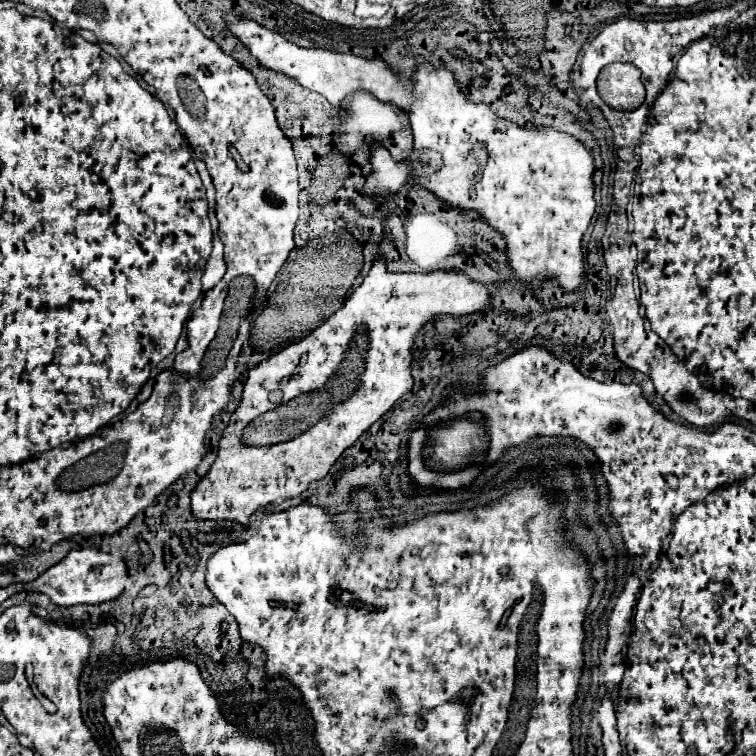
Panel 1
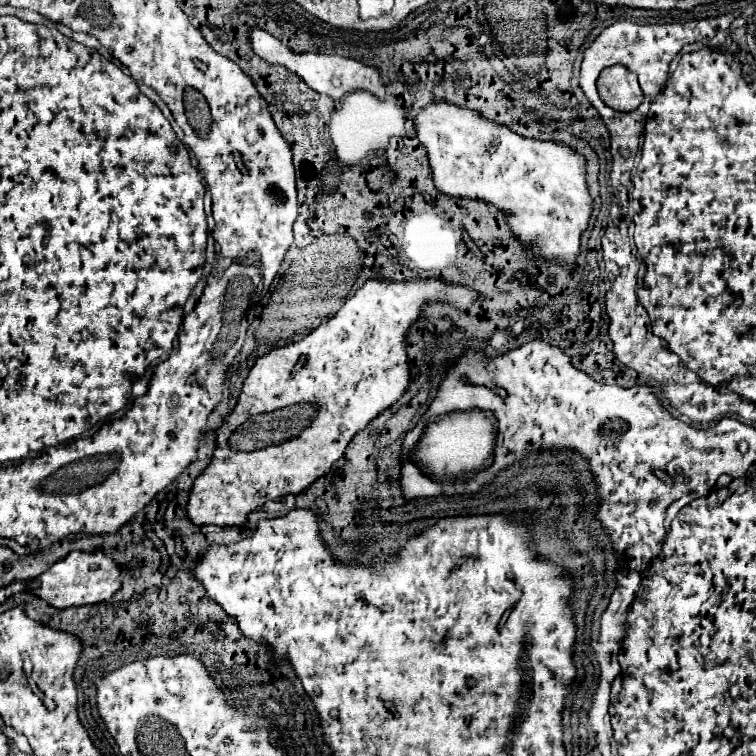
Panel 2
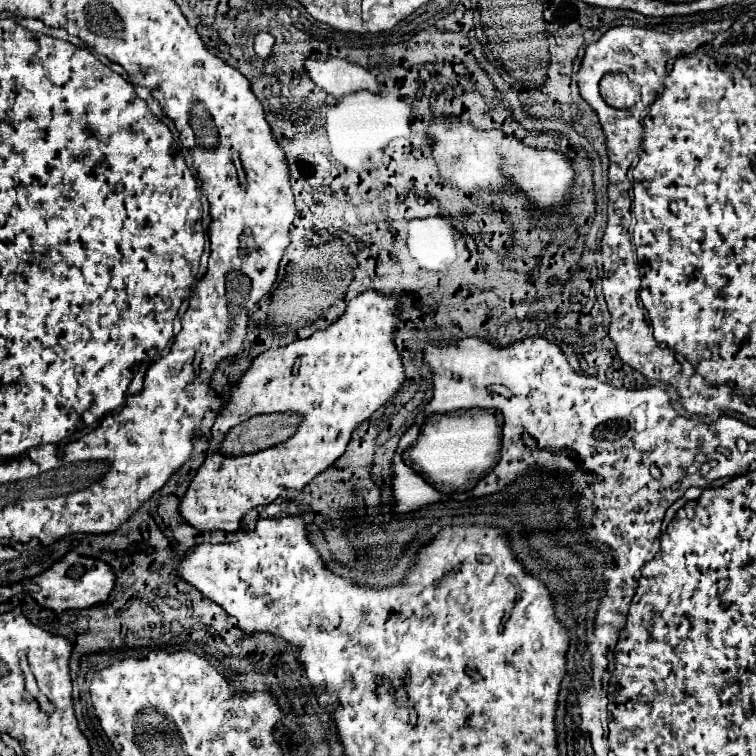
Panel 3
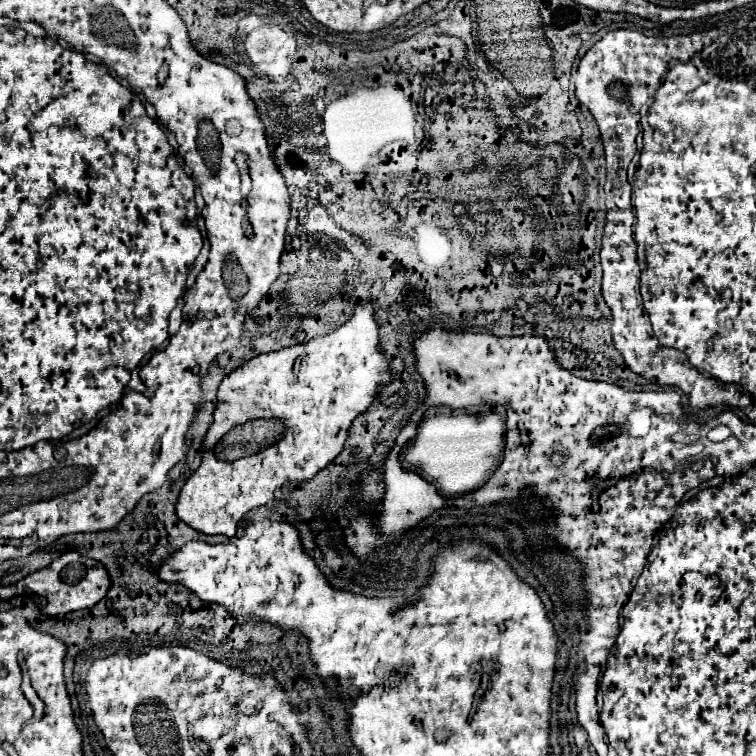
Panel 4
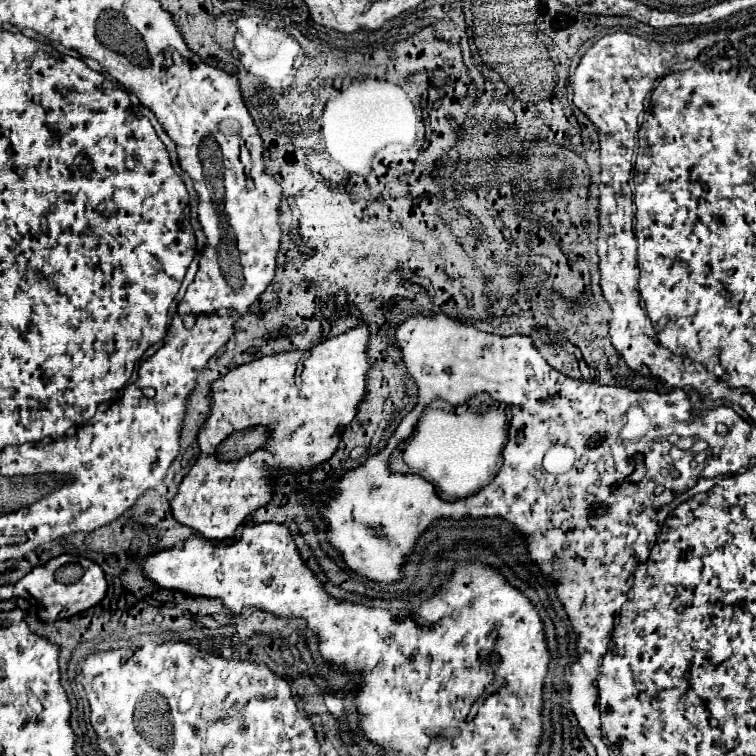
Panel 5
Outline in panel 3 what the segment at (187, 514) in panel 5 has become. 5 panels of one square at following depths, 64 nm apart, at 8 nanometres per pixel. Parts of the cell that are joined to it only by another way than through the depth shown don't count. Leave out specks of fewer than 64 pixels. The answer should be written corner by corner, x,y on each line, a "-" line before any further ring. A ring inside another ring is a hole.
364,292
352,298
344,316
326,330
256,356
250,368
230,388
228,402
220,408
212,426
206,462
198,468
180,502
180,516
196,530
234,532
248,510
270,504
286,488
304,488
312,478
332,466
344,454
352,430
384,406
406,380
402,360
392,344
398,314
396,296
-
272,412
302,416
296,434
256,454
228,458
216,452
232,426
256,414

